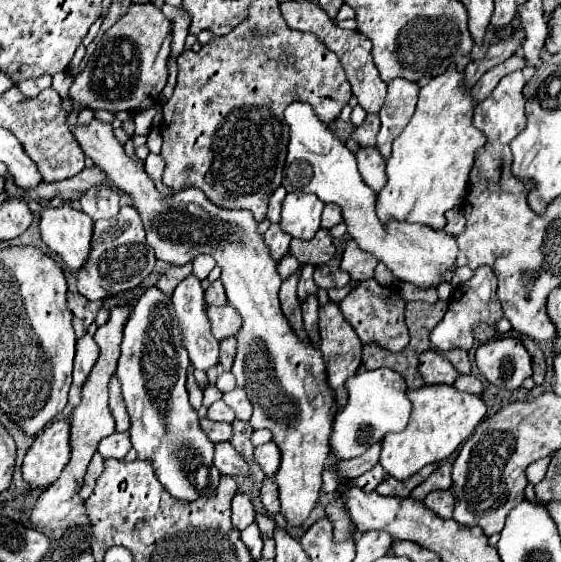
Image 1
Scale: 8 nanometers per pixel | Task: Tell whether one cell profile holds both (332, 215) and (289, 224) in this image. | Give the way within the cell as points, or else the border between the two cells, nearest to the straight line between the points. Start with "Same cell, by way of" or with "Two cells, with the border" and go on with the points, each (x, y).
Two cells, with the border (321, 227), (321, 218), (325, 207), (325, 203)

